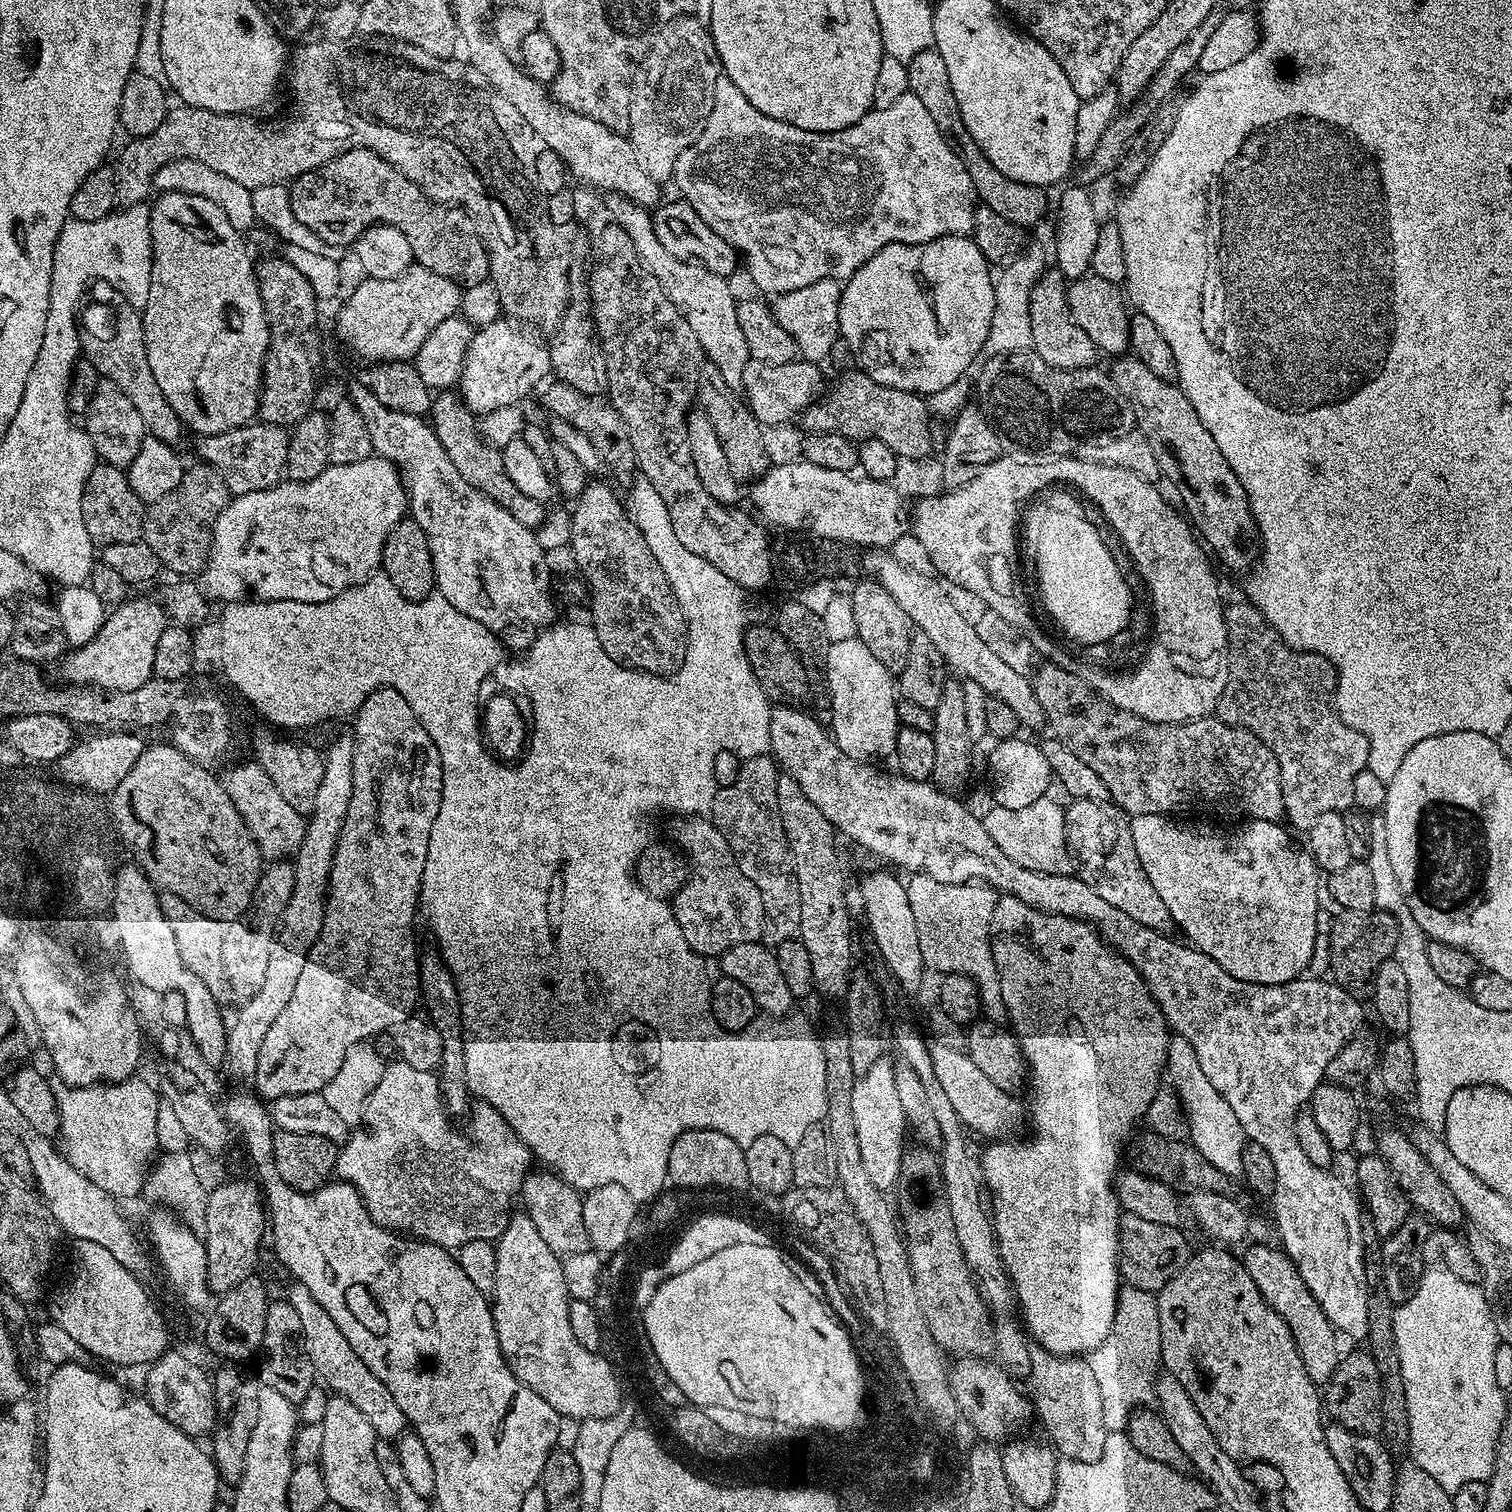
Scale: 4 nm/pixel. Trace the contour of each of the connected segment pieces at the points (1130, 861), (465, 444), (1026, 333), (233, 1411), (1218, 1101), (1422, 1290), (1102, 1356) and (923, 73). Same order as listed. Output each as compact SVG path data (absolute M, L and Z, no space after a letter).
M1073 799L1071 803L1064 808L1065 838L1080 880L1110 902L1114 910L1122 910L1122 914L1134 918L1134 922L1142 922L1142 926L1167 933L1173 927L1172 915L1166 910L1166 902L1158 898L1158 890L1154 890L1146 870L1142 870L1142 858L1138 858L1138 850L1134 850L1128 813L1107 799Z
M441 391L433 399L430 423L436 429L438 442L442 442L450 462L454 462L458 474L462 474L462 478L466 478L466 482L470 482L470 486L482 490L482 494L486 494L486 498L490 498L494 502L498 502L498 506L510 510L510 514L514 514L514 518L518 518L518 522L522 522L522 526L533 530L540 527L546 517L545 501L526 498L526 494L522 494L522 490L518 490L518 486L514 486L514 482L510 482L510 477L506 475L506 466L502 466L500 449L484 439L481 429L478 427L477 413L469 410L455 391Z
M1025 250L999 269L994 280L994 318L990 318L990 334L986 334L985 357L1031 349L1030 294L1045 268L1044 260L1038 253Z
M228 1362L214 1372L212 1388L216 1392L216 1427L210 1433L212 1448L210 1455L216 1464L216 1475L225 1485L239 1485L246 1462L246 1446L250 1442L250 1434L254 1434L254 1426L258 1426L258 1394L261 1385L255 1375L247 1376L243 1367Z
M1173 1035L1168 1042L1166 1080L1184 1107L1190 1143L1216 1170L1222 1170L1222 1174L1229 1178L1239 1177L1242 1173L1242 1150L1246 1143L1242 1126L1234 1110L1230 1110L1230 1102L1226 1102L1226 1098L1222 1098L1222 1094L1218 1094L1218 1090L1210 1086L1210 1078L1202 1074L1202 1066L1198 1066L1194 1046L1190 1046L1186 1038L1178 1035Z
M1428 1268L1424 1277L1418 1282L1418 1290L1405 1302L1399 1305L1394 1311L1394 1342L1398 1342L1398 1362L1402 1362L1402 1382L1406 1390L1406 1410L1410 1422L1410 1456L1438 1486L1442 1486L1447 1492L1454 1493L1458 1486L1466 1486L1466 1482L1487 1481L1488 1475L1492 1472L1492 1463L1496 1453L1498 1434L1502 1430L1502 1422L1505 1416L1509 1415L1510 1408L1504 1401L1505 1389L1498 1386L1498 1378L1494 1378L1494 1354L1498 1337L1492 1311L1488 1305L1488 1299L1484 1297L1484 1290L1480 1284L1467 1284L1462 1278L1454 1278L1454 1274L1447 1272L1445 1268Z
M1121 1283L1116 1294L1116 1313L1110 1326L1110 1334L1090 1354L1090 1363L1094 1370L1094 1378L1098 1381L1098 1391L1102 1393L1102 1422L1107 1432L1124 1432L1128 1420L1133 1414L1135 1400L1149 1400L1154 1396L1154 1373L1160 1359L1160 1323L1158 1322L1158 1306L1156 1296L1146 1290L1138 1290L1138 1286Z
M935 47L922 50L915 54L908 65L908 91L913 92L926 106L930 118L934 118L934 126L954 145L960 160L964 164L966 174L970 174L970 182L974 182L976 199L983 207L994 210L994 214L1002 214L1010 222L1019 224L1021 228L1031 229L1031 224L1036 224L1044 216L1048 208L1048 192L1036 188L1032 184L1014 182L1014 178L1006 178L998 170L994 170L994 162L982 154L978 142L970 138L966 126L962 122L962 114L958 110L958 98L954 98L954 90L950 86L950 73L946 70L946 62L942 54L936 52Z

